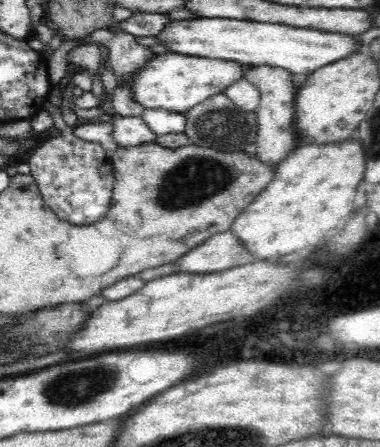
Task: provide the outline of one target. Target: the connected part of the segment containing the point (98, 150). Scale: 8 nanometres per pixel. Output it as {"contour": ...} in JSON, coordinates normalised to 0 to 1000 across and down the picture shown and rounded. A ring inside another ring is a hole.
{"contour":[[[174,286],[168,304],[111,320],[79,349],[74,367],[116,452],[158,492],[195,506],[253,501],[289,461],[300,378],[276,362],[266,322],[211,313],[189,293]]]}

